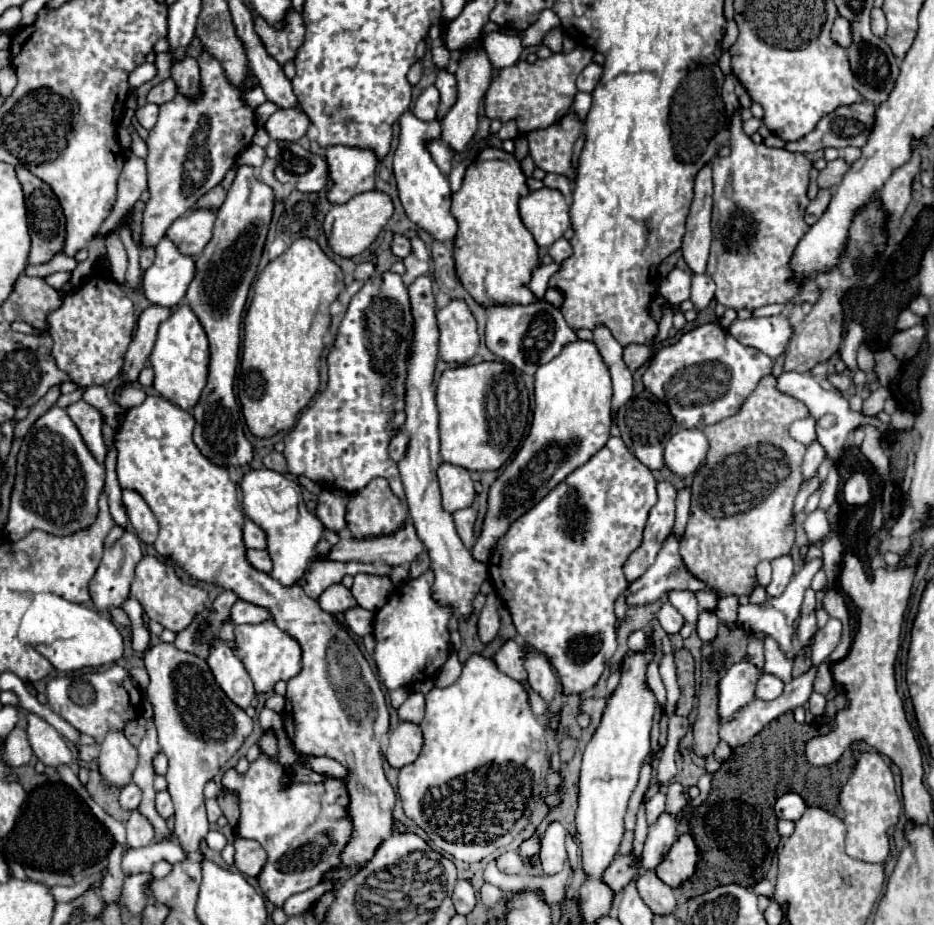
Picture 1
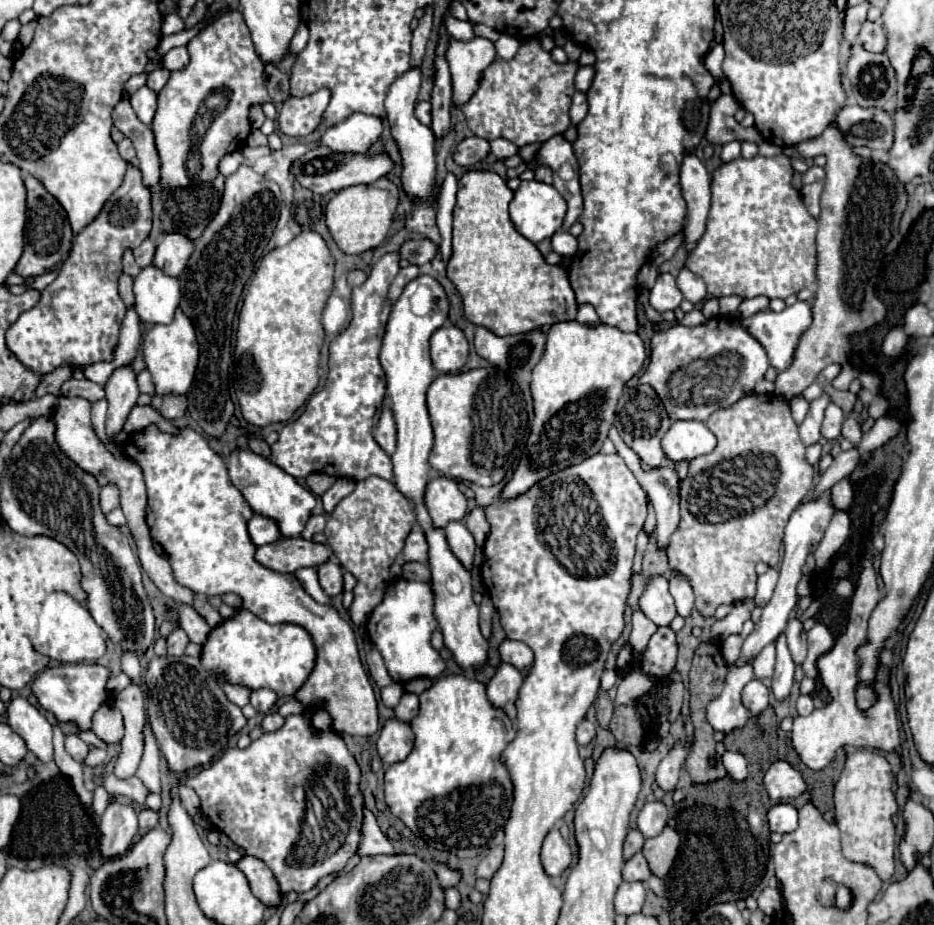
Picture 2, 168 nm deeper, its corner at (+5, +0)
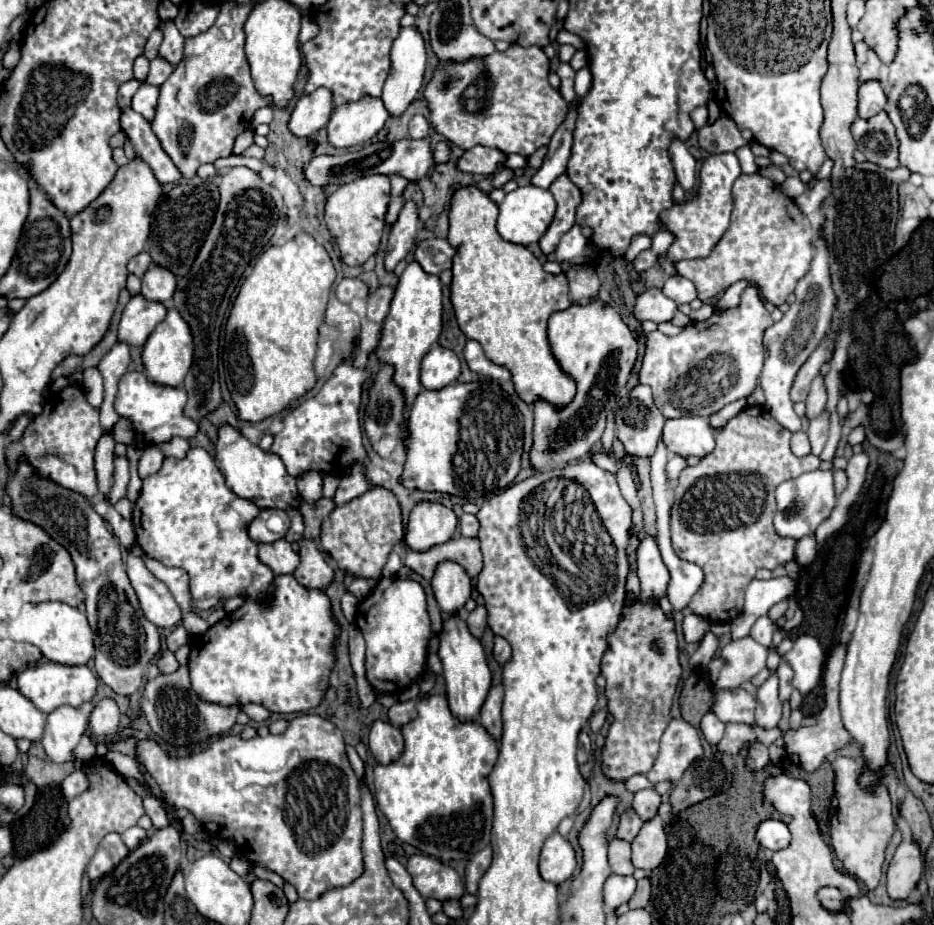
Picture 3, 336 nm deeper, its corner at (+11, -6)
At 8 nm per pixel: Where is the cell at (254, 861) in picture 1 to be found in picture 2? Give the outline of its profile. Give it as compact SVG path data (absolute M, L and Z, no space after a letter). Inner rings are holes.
M242 855L242 859L236 863L236 867L246 875L252 893L264 903L276 907L282 901L282 895L278 891L278 883L272 875L272 871L262 863L258 857Z

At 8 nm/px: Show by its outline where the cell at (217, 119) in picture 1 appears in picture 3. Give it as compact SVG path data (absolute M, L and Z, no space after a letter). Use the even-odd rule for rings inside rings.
M224 1L220 5L220 13L216 23L202 35L186 39L184 57L174 69L174 73L160 85L160 99L156 117L152 121L152 131L158 135L164 151L170 159L180 167L184 177L194 177L196 169L204 163L214 163L220 157L230 157L236 137L246 131L246 123L250 123L252 113L260 107L270 105L268 97L260 97L250 79L250 67L244 55L244 23L256 3L236 3Z

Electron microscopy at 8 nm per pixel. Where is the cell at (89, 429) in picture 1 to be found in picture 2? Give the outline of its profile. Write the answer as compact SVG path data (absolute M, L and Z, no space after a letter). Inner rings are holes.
M60 397L60 403L54 411L54 421L56 421L56 441L60 445L60 449L78 465L82 467L84 471L92 473L96 477L96 481L100 485L106 485L106 483L114 483L118 489L120 489L120 507L128 519L128 527L130 527L130 533L136 541L136 549L138 549L138 559L144 567L144 571L150 575L150 579L156 583L156 587L168 595L170 599L174 599L176 603L186 603L190 607L194 607L198 611L198 615L202 615L206 619L206 623L214 629L222 623L222 617L218 615L218 609L212 607L208 603L208 599L202 595L196 595L194 591L178 585L172 577L172 569L168 565L168 561L164 557L160 557L154 547L152 547L152 541L150 541L150 529L146 525L146 485L144 485L144 479L142 479L142 471L140 467L130 461L130 459L118 459L114 457L110 451L106 451L106 447L100 443L100 439L96 437L96 433L92 431L92 423L90 423L90 409L92 405L82 399L82 397Z

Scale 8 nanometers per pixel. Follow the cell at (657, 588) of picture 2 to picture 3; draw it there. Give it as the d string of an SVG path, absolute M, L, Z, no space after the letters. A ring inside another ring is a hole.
M644 535L638 545L638 577L642 583L642 601L648 601L650 597L660 599L666 593L670 575L660 557L658 541L652 535Z

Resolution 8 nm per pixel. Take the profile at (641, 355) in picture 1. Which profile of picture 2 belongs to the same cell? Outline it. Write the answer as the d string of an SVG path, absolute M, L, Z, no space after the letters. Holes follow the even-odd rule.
M578 321L552 325L548 331L546 351L540 363L532 369L534 421L530 427L530 437L526 441L522 459L516 471L512 473L510 481L504 485L500 497L516 499L518 495L522 495L522 491L530 491L530 487L534 487L534 483L538 483L540 479L584 461L586 455L588 457L596 455L608 435L610 425L614 423L614 411L616 411L620 391L626 385L626 381L630 381L640 371L644 359L646 359L646 351L638 333L622 333L620 329L610 325L586 327L580 325Z

